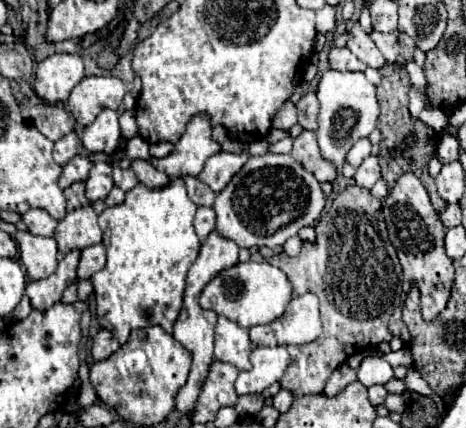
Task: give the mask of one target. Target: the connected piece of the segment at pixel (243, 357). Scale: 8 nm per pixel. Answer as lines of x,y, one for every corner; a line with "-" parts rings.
218,317
216,329
214,329
214,357
234,365
236,369
248,369
250,365
250,351
252,343
248,339
248,329
240,327
238,323

